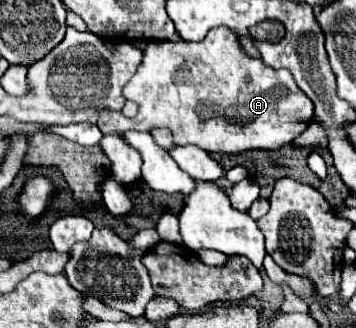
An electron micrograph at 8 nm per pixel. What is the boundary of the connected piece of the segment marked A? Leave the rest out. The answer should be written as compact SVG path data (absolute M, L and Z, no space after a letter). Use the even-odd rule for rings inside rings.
M214 28L202 42L150 42L144 48L142 64L134 80L126 86L126 96L138 104L138 116L126 118L118 114L102 114L98 128L102 134L126 132L126 130L152 130L158 126L168 128L174 134L176 146L194 144L204 152L240 154L246 150L274 150L290 144L298 138L312 120L314 104L296 86L288 70L274 70L264 66L262 60L254 60L242 52L238 36L224 28ZM302 110L310 112L310 118L302 118Z

